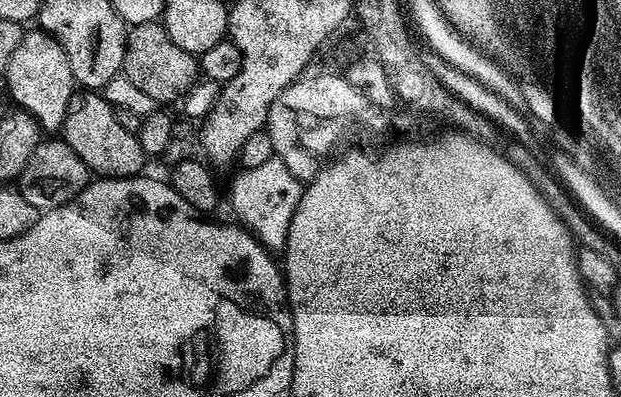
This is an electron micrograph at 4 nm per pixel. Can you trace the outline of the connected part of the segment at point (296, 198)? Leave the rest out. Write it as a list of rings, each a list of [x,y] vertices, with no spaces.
[[[277,156],[257,167],[240,168],[238,172],[231,181],[231,209],[239,216],[236,217],[238,224],[250,231],[268,251],[286,249],[289,223],[293,223],[293,211],[297,211],[297,203],[303,198],[304,182],[297,180]]]

